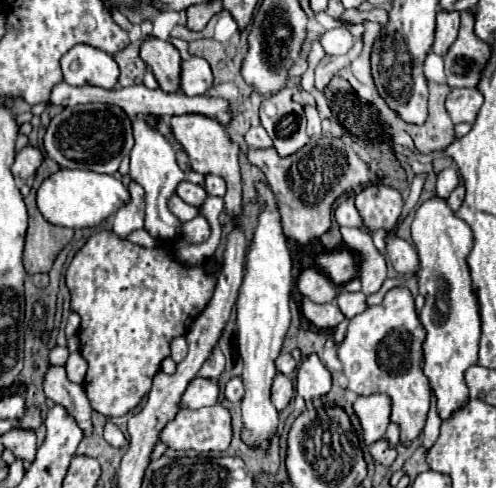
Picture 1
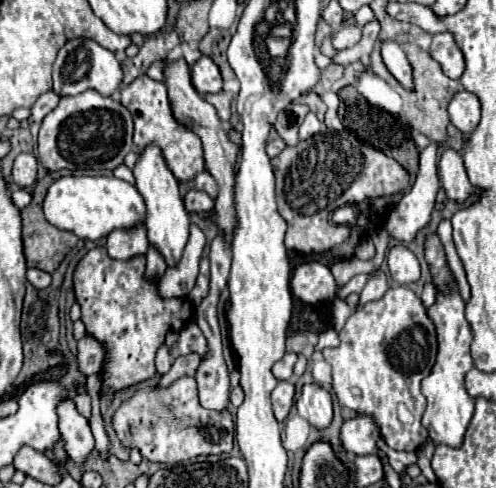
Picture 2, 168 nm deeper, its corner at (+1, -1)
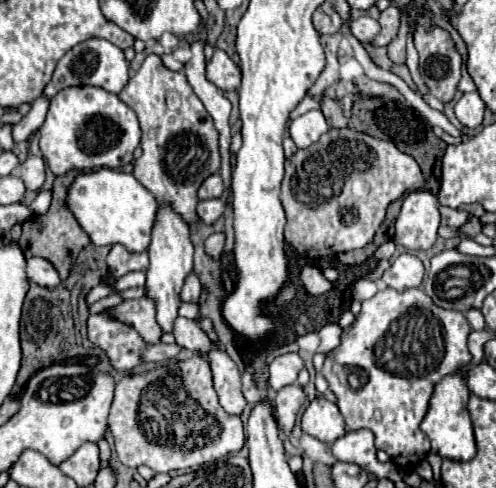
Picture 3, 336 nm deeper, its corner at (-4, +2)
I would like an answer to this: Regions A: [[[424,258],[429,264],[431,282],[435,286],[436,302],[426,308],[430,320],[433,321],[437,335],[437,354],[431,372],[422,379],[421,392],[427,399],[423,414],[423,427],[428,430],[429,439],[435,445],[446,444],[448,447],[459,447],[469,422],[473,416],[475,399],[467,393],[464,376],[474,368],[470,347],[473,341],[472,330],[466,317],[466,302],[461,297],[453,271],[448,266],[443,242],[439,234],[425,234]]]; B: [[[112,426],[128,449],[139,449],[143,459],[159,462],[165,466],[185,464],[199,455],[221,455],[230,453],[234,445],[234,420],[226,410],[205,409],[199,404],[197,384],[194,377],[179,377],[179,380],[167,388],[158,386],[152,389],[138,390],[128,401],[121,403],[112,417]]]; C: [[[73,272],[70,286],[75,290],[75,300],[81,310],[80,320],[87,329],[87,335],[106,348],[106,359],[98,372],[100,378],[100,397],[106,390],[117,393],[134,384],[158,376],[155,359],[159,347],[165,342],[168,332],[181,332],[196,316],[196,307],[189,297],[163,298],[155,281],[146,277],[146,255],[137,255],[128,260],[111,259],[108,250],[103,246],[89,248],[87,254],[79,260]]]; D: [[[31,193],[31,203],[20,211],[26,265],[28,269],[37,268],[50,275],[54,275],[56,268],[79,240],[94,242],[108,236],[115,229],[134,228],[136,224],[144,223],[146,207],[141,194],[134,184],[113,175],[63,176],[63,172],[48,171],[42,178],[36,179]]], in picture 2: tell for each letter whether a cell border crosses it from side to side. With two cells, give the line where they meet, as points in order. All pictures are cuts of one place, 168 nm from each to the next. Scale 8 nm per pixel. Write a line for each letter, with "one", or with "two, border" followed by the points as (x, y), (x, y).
A: one
B: one
C: one
D: two, border (62, 176), (46, 190), (41, 205), (42, 211), (49, 222), (71, 231), (78, 240)

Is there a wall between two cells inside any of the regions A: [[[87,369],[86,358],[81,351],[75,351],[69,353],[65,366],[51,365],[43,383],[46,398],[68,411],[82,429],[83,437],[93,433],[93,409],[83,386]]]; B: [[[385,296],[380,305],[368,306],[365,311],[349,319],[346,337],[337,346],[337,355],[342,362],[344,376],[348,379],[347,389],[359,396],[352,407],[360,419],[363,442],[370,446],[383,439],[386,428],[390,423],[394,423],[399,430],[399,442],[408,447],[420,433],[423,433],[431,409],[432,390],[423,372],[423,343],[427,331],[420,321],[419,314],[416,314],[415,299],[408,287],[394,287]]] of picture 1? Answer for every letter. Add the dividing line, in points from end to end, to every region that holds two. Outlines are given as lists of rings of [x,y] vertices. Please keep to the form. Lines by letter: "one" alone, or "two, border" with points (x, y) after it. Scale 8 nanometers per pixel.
A: two, border (65, 366), (64, 370), (67, 378), (82, 384)
B: two, border (359, 396), (384, 393), (389, 399), (388, 420), (390, 422)

